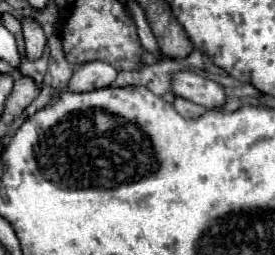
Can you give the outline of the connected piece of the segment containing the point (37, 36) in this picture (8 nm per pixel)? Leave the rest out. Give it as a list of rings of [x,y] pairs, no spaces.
[[[31,17],[21,19],[23,36],[25,41],[25,57],[29,61],[35,61],[43,55],[43,49],[47,45],[45,33],[39,23],[35,23]]]

